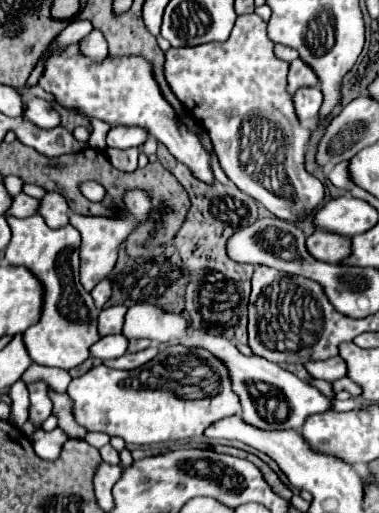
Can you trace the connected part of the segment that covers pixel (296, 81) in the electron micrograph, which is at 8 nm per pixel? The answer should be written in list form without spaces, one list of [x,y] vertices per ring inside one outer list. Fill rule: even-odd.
[[[297,58],[289,66],[289,92],[295,94],[295,90],[301,86],[319,86],[319,78],[311,70],[311,66],[307,66],[301,58]]]

